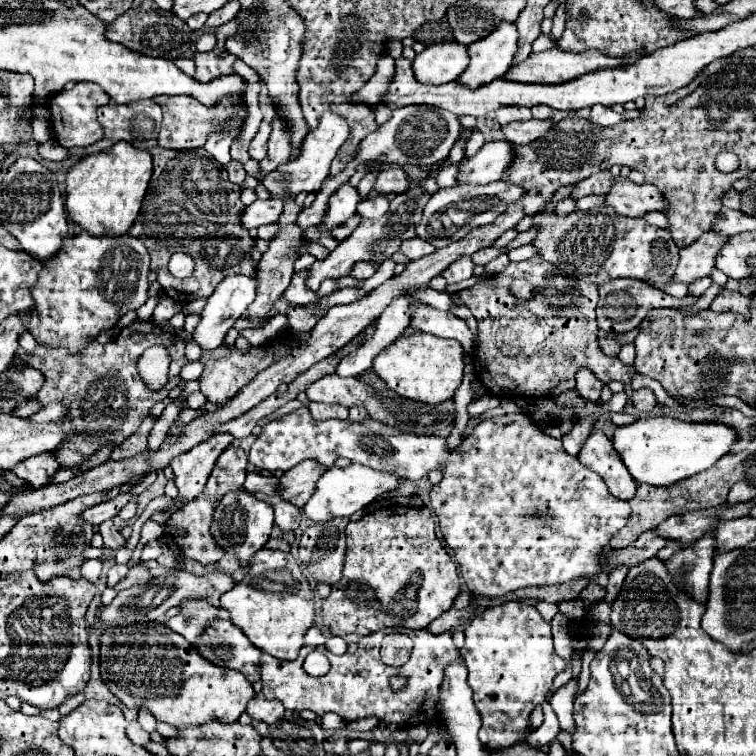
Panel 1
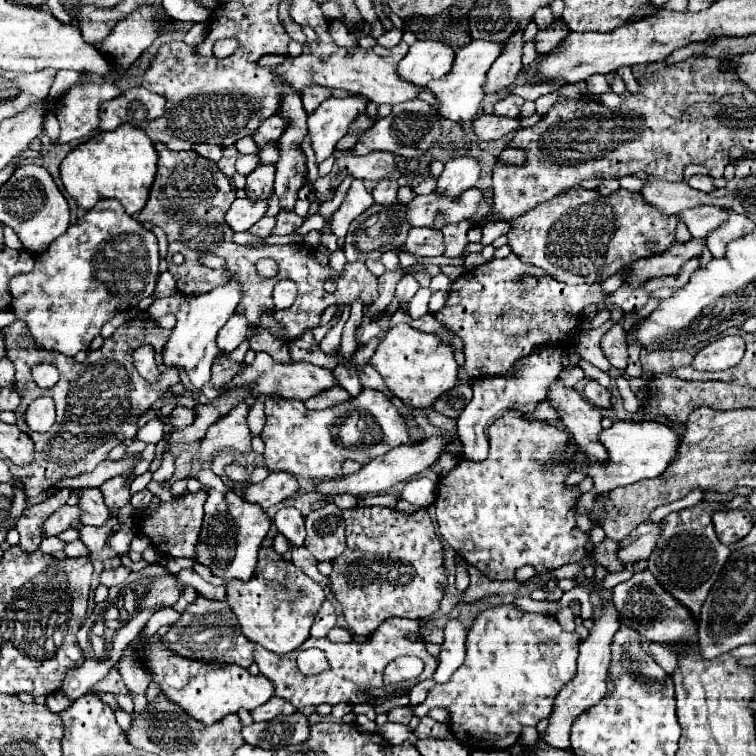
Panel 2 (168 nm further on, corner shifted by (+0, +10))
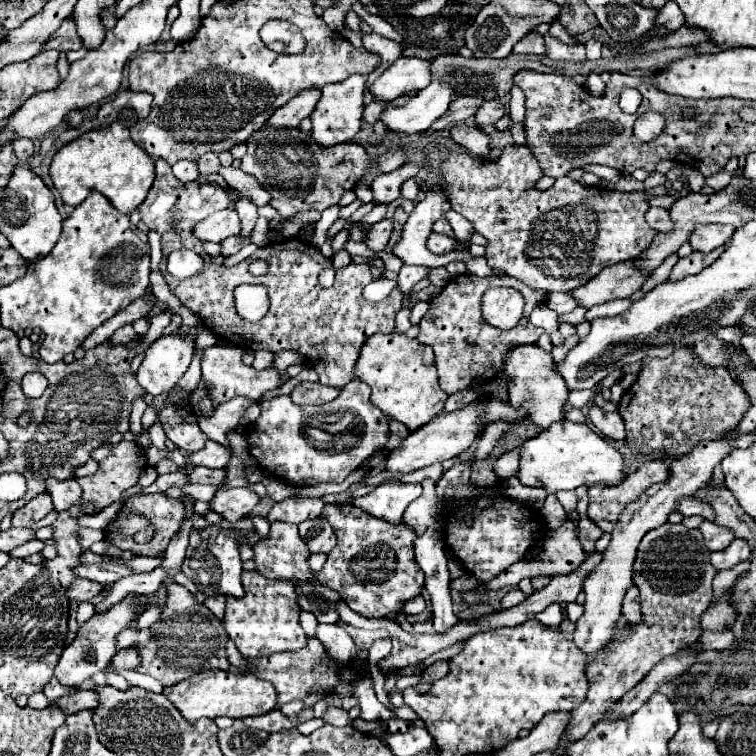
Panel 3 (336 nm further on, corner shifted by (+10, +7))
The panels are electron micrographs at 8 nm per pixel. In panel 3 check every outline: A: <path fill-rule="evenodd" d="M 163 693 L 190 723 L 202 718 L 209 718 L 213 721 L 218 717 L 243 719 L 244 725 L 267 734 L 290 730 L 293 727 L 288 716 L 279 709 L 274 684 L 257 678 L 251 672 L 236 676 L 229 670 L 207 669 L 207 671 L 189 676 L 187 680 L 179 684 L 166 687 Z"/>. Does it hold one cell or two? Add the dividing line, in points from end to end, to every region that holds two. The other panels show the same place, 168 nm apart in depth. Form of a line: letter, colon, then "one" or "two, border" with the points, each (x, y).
A: two, border (278, 709), (260, 715), (247, 716), (243, 719)

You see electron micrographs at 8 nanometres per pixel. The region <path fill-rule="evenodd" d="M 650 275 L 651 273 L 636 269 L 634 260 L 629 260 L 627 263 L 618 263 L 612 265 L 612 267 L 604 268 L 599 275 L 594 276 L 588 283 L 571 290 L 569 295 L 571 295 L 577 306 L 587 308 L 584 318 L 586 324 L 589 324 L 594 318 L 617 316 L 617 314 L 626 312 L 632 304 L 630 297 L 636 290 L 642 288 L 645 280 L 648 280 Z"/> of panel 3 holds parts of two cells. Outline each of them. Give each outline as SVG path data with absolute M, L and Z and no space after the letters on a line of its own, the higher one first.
M629 260L604 268L588 283L571 290L569 295L577 306L587 309L616 299L630 299L650 275L636 269L634 260Z
M616 299L611 302L605 302L605 304L592 306L592 308L586 309L586 314L584 314L586 324L589 324L594 318L611 317L622 314L626 312L631 304L632 300L630 299Z

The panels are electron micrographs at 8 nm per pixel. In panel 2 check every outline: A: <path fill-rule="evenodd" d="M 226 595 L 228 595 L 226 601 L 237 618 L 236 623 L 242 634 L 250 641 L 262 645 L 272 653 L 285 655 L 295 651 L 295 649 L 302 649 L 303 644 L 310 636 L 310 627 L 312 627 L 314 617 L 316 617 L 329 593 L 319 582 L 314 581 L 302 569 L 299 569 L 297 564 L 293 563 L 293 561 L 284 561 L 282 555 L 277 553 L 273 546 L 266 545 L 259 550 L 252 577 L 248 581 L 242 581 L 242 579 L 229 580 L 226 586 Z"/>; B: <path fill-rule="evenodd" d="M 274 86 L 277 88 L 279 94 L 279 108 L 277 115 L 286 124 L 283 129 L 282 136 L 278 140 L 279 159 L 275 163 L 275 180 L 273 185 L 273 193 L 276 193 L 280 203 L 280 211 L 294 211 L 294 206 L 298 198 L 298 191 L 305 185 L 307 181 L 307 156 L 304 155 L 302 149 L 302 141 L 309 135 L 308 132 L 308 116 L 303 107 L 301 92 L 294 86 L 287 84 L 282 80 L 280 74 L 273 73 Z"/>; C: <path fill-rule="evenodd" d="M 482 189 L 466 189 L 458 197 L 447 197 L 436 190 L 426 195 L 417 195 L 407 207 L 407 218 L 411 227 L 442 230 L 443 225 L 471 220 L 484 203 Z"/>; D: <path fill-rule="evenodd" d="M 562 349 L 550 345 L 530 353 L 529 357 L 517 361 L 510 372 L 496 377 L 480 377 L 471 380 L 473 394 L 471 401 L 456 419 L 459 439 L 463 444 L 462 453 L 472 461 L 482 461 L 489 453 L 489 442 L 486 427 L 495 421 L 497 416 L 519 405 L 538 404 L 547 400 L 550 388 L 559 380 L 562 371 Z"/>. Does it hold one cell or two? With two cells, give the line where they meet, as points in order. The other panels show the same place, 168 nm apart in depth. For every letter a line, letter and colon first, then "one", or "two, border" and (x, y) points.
A: one
B: one
C: one
D: one

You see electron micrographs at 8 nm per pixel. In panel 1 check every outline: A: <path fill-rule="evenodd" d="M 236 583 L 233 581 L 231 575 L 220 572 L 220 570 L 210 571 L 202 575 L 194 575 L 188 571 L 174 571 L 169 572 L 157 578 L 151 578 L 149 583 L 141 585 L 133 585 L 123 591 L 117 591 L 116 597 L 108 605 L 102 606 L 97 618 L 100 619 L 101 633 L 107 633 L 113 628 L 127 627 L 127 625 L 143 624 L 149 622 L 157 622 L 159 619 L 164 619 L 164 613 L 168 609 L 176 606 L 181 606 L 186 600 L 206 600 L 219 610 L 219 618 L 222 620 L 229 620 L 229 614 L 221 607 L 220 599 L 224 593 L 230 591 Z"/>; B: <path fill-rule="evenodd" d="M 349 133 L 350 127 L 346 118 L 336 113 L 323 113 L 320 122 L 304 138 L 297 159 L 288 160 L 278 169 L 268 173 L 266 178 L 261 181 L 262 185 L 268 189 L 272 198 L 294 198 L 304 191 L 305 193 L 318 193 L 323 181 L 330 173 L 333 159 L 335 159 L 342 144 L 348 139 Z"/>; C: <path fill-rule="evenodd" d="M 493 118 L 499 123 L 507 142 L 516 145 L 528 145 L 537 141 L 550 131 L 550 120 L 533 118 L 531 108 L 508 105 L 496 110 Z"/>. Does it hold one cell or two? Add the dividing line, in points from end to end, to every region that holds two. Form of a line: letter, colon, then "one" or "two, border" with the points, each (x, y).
A: one
B: one
C: two, border (532, 118), (514, 120), (501, 126)

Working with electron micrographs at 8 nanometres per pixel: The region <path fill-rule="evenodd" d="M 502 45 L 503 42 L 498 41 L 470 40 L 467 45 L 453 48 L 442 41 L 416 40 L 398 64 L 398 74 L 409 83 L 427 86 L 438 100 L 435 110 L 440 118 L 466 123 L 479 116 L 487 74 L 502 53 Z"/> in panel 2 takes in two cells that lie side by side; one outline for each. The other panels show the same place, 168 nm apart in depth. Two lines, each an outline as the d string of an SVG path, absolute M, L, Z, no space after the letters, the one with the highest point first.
M416 40L409 46L408 54L398 64L402 79L416 85L427 86L429 81L438 80L450 72L455 59L455 48L437 40Z
M470 40L467 45L455 48L453 68L438 80L429 81L427 90L435 95L438 103L435 105L436 113L440 118L452 121L472 121L479 116L478 107L484 99L487 74L490 66L502 53L503 42L487 40Z

